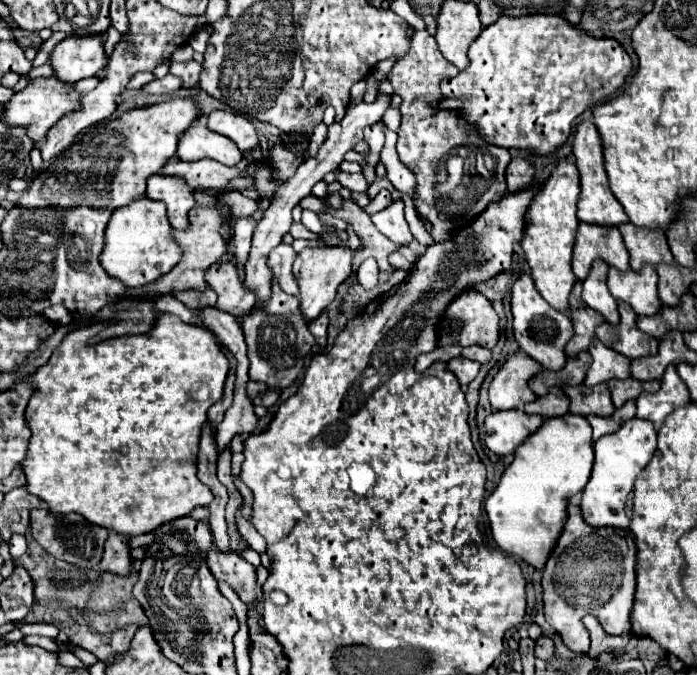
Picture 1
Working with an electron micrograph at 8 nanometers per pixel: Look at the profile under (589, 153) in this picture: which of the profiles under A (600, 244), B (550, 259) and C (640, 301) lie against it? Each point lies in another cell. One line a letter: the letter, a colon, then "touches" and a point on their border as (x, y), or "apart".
A: touches (598, 224)
B: touches (578, 192)
C: apart

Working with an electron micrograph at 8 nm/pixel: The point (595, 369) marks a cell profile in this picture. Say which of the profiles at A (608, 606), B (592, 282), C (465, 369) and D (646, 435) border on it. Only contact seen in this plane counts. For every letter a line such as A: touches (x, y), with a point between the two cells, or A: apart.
A: apart
B: apart
C: apart
D: apart

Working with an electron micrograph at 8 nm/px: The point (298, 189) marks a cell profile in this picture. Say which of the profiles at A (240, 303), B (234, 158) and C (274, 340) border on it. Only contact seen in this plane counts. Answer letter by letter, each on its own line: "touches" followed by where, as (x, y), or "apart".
A: touches (250, 292)
B: apart
C: touches (270, 295)

